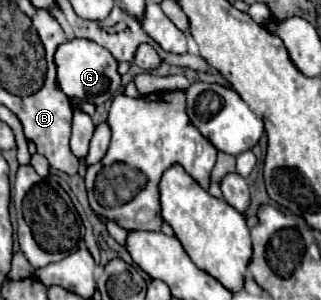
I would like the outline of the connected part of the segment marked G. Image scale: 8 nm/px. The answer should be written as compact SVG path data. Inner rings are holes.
M72 39L56 51L56 65L58 65L58 83L60 89L70 99L82 99L92 105L104 105L106 101L112 101L118 91L122 89L122 77L118 73L118 63L112 57L112 53L94 41L88 39Z

